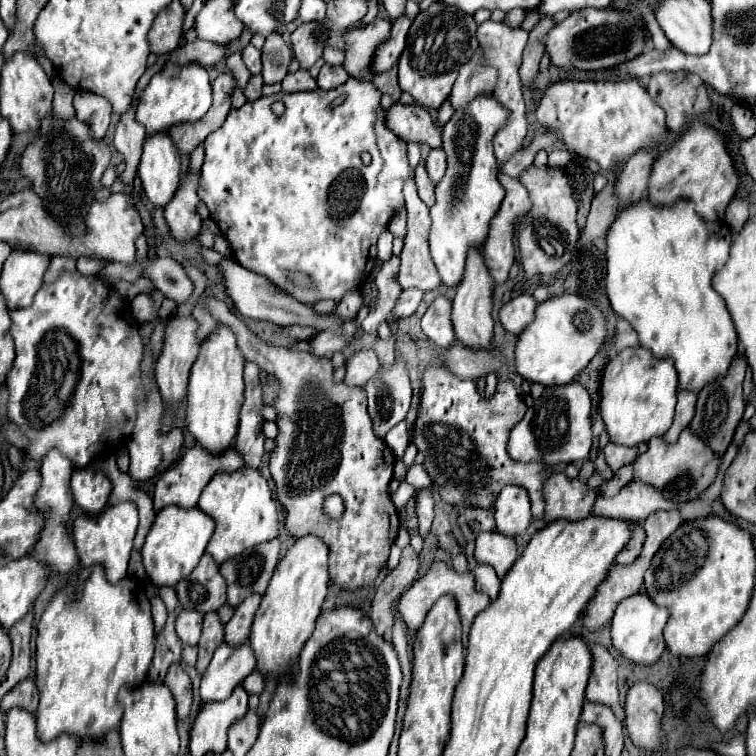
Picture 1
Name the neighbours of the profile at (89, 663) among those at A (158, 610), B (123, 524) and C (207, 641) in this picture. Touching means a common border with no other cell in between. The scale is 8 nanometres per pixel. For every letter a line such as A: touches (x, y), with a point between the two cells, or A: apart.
A: touches (152, 616)
B: touches (104, 573)
C: apart

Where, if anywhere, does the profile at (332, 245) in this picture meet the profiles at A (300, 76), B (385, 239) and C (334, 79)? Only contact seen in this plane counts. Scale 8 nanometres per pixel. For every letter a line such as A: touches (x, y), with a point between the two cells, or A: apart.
A: touches (300, 90)
B: touches (376, 243)
C: touches (333, 88)

